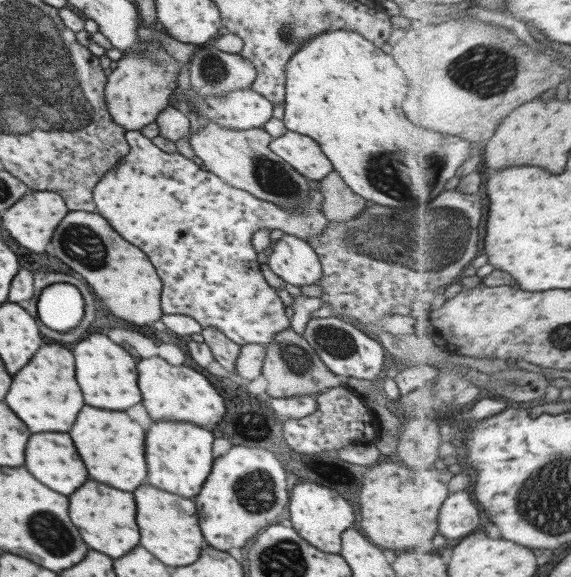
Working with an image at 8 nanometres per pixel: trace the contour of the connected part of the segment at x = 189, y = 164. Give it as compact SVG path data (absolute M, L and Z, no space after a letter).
M129 131L124 133L124 139L127 141L129 151L126 156L121 157L110 169L109 172L103 174L103 178L95 184L93 188L93 202L97 206L97 214L101 214L109 226L121 236L125 238L129 244L141 248L141 252L145 252L148 256L151 266L156 270L157 276L159 276L162 282L160 292L160 309L162 314L182 314L196 320L201 328L213 327L222 332L229 340L232 340L235 344L241 346L242 344L255 343L260 345L266 345L272 341L273 335L277 332L281 332L283 329L290 327L290 319L285 317L284 306L275 293L275 289L263 279L263 275L259 271L260 264L255 257L255 251L251 247L251 235L258 228L267 228L269 230L275 230L278 228L285 234L296 236L308 242L308 238L313 235L318 235L328 223L328 220L322 213L322 194L317 190L308 190L308 195L304 201L299 202L295 210L287 210L279 205L270 203L269 201L259 200L254 196L251 196L248 192L232 188L225 184L218 176L215 176L212 172L206 171L204 168L199 168L191 159L187 159L180 156L178 153L166 154L161 152L159 148L155 147L151 141L141 136L139 131Z

